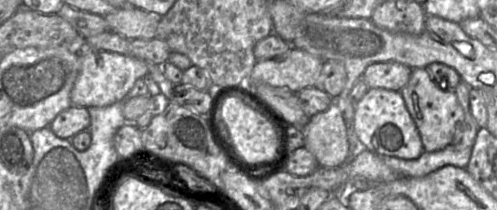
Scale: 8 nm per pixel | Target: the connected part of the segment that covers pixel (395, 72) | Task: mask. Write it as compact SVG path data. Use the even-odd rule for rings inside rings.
M394 61L369 64L362 75L368 88L400 91L409 81L412 69Z

